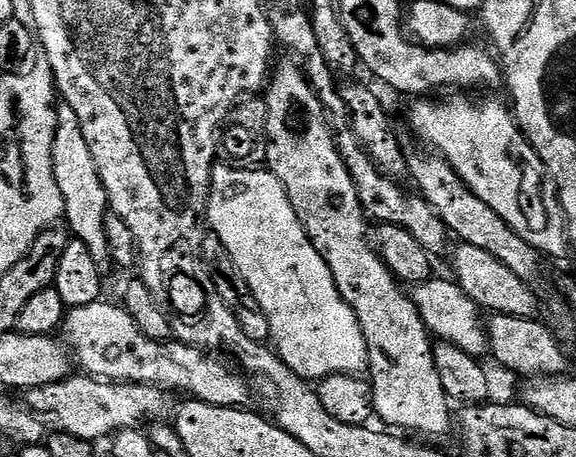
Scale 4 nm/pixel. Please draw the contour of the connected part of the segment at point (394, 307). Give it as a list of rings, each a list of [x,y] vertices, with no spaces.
[[[279,63],[273,69],[268,87],[264,92],[264,97],[266,96],[266,113],[264,113],[266,164],[269,171],[274,173],[274,177],[286,187],[286,193],[292,202],[292,210],[296,210],[312,246],[316,246],[316,250],[332,270],[332,278],[340,294],[348,302],[348,306],[352,306],[360,322],[364,342],[368,346],[370,359],[368,376],[374,389],[375,417],[379,421],[382,419],[383,425],[394,430],[405,430],[407,433],[419,432],[422,436],[442,436],[449,430],[450,424],[452,428],[452,416],[450,420],[452,401],[446,395],[444,386],[440,386],[440,374],[436,374],[432,337],[426,331],[424,322],[407,289],[394,279],[394,275],[390,273],[388,266],[374,248],[371,225],[363,213],[358,191],[352,182],[352,174],[348,174],[348,166],[342,155],[338,153],[332,120],[326,117],[327,105],[323,97],[314,91],[314,87],[308,83],[306,75],[297,63],[289,63],[282,65]]]

